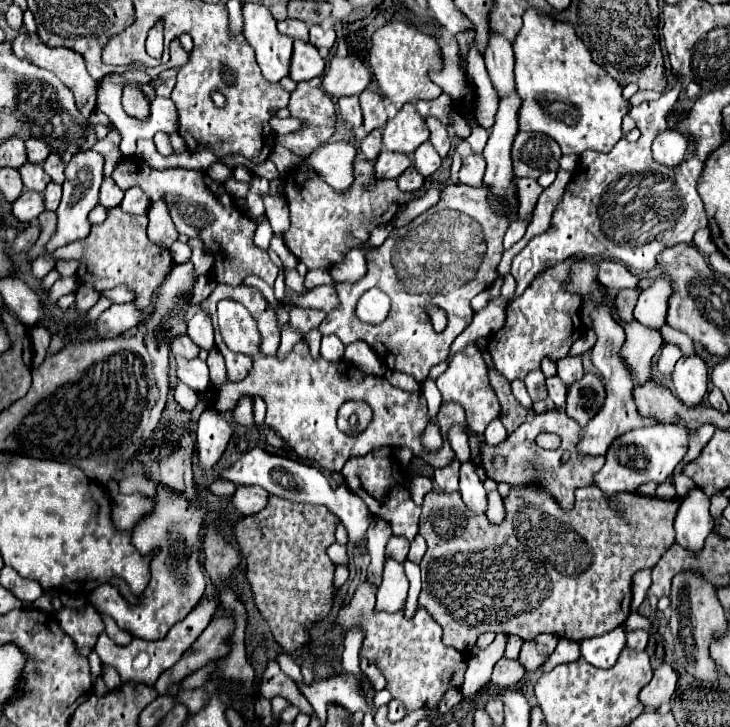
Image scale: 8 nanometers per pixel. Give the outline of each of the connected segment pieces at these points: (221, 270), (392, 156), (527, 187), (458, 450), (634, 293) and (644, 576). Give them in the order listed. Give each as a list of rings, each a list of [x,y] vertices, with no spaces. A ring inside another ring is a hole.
[[[122,156],[118,166],[112,172],[114,182],[128,190],[132,186],[138,186],[146,192],[150,202],[166,200],[170,218],[180,234],[186,234],[188,238],[202,238],[208,252],[214,256],[214,268],[212,276],[220,284],[238,286],[242,284],[242,278],[256,274],[266,284],[274,286],[274,280],[278,278],[278,266],[270,260],[270,256],[256,248],[252,242],[252,236],[256,232],[256,222],[252,218],[246,218],[244,212],[236,208],[236,204],[226,196],[226,192],[210,188],[210,182],[204,172],[200,170],[186,170],[186,168],[168,168],[168,170],[154,170],[146,164],[146,160],[138,156]]]
[[[384,150],[374,164],[376,178],[398,178],[410,164],[412,160],[406,154]]]
[[[514,178],[514,182],[516,182],[516,186],[518,186],[518,190],[520,190],[520,198],[522,198],[518,218],[524,218],[524,220],[526,220],[526,218],[532,214],[534,204],[536,204],[536,200],[538,200],[538,196],[542,194],[544,188],[532,178],[520,178],[520,180]]]
[[[452,426],[448,430],[448,440],[450,440],[450,446],[456,454],[456,460],[460,462],[468,462],[470,460],[470,448],[468,448],[468,434],[466,434],[466,428],[464,426]]]
[[[634,288],[634,290],[622,290],[616,296],[616,298],[620,298],[620,318],[624,318],[626,322],[634,320],[632,318],[632,310],[634,310],[634,304],[638,300],[638,294],[640,294],[640,290]]]
[[[638,570],[632,576],[632,610],[636,610],[644,602],[648,588],[650,588],[650,570]]]

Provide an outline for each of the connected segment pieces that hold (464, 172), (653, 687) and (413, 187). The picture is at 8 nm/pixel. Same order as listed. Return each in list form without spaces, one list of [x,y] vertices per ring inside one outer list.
[[[468,154],[462,158],[462,168],[458,172],[460,182],[466,186],[482,186],[484,176],[484,158],[482,154]]]
[[[662,662],[662,664],[654,670],[654,678],[642,688],[640,700],[642,700],[646,706],[654,706],[654,708],[666,704],[666,702],[672,698],[674,690],[676,690],[676,680],[678,680],[678,676],[676,676],[676,672],[672,670],[672,666],[666,664],[666,662]]]
[[[410,166],[410,168],[398,178],[398,186],[400,186],[402,192],[416,192],[416,190],[422,188],[422,184],[424,184],[424,176],[422,176],[414,166]]]

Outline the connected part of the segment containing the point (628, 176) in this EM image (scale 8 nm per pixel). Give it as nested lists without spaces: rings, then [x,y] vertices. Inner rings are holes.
[[[678,78],[678,84],[664,92],[656,102],[642,102],[640,106],[630,108],[630,116],[636,120],[636,128],[640,130],[640,138],[634,144],[622,138],[608,154],[594,150],[580,154],[576,172],[552,212],[550,228],[544,234],[534,236],[512,260],[510,274],[516,278],[514,296],[490,300],[485,308],[474,314],[472,324],[454,340],[450,354],[456,354],[456,350],[464,344],[470,344],[476,334],[496,334],[506,322],[508,304],[522,296],[532,278],[544,270],[544,262],[552,262],[554,266],[570,256],[602,256],[628,268],[652,270],[656,268],[656,256],[664,248],[680,242],[690,244],[694,232],[708,226],[704,206],[696,192],[696,182],[704,164],[696,158],[684,158],[678,166],[666,166],[656,162],[650,152],[652,138],[668,126],[666,116],[678,100],[680,90],[682,78]],[[588,234],[594,236],[592,244],[586,240]]]

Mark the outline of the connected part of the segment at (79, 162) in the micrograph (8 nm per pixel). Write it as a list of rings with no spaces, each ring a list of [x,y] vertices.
[[[88,150],[88,152],[78,152],[72,156],[72,160],[66,164],[66,182],[64,182],[64,196],[62,196],[62,202],[56,210],[58,214],[58,230],[54,232],[54,236],[48,240],[46,244],[46,254],[42,254],[40,258],[34,258],[30,262],[32,266],[32,276],[42,280],[50,270],[54,270],[56,266],[56,258],[52,256],[52,252],[62,246],[62,244],[70,244],[70,242],[76,242],[76,240],[84,240],[88,234],[90,234],[90,220],[88,220],[88,214],[90,210],[98,204],[98,190],[100,190],[100,184],[102,184],[102,166],[104,166],[104,158],[94,152],[94,150]]]

